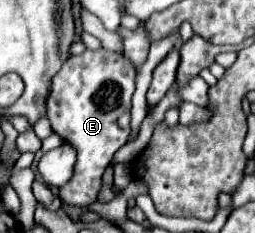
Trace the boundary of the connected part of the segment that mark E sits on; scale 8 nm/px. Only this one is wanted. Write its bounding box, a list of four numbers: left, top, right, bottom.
[47,49,135,207]

